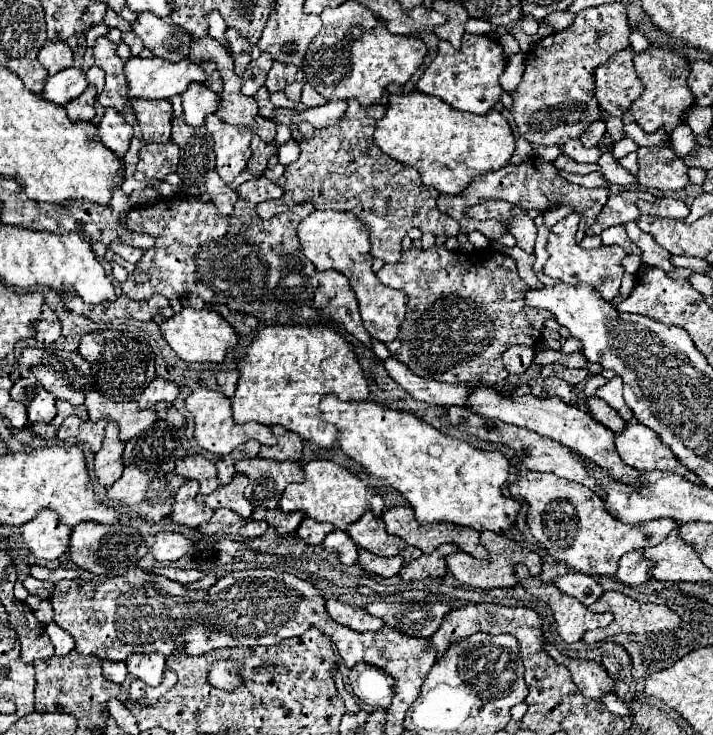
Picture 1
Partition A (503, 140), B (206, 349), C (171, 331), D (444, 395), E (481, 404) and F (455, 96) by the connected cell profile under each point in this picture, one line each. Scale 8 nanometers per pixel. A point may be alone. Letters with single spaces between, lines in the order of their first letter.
A
B C
D
E
F

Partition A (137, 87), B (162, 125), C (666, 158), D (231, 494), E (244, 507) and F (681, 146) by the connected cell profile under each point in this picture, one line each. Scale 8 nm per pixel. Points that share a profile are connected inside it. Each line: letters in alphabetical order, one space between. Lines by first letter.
A
B
C
D E
F

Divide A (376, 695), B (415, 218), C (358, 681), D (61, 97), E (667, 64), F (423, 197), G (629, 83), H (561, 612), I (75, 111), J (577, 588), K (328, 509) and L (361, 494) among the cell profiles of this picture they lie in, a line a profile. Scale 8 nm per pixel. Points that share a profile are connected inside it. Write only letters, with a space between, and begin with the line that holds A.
A C
B F
D
E
G
H
I
J
K L

